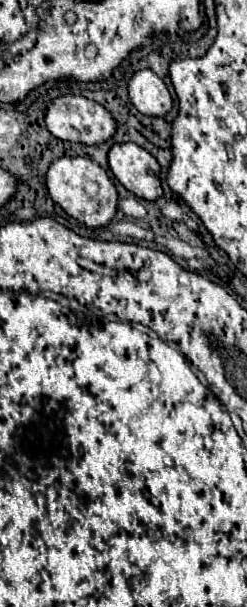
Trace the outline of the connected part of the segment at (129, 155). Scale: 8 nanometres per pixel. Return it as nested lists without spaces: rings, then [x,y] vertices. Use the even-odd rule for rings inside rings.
[[[127,142],[109,150],[109,168],[115,178],[137,198],[155,202],[163,196],[159,162],[141,146]]]

